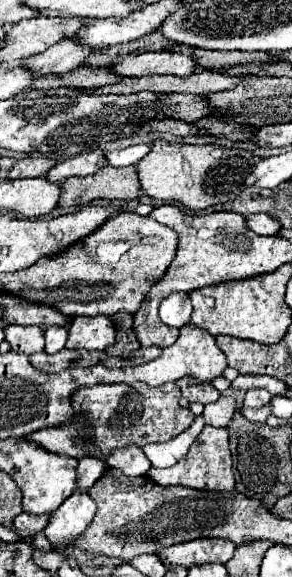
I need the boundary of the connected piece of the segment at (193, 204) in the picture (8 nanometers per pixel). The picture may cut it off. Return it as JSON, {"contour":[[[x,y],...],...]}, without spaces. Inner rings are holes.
{"contour":[[[157,139],[151,153],[137,163],[141,189],[145,195],[161,201],[177,201],[191,211],[203,211],[211,205],[235,199],[247,177],[253,173],[257,157],[247,149],[225,149],[221,145],[185,145]]]}

